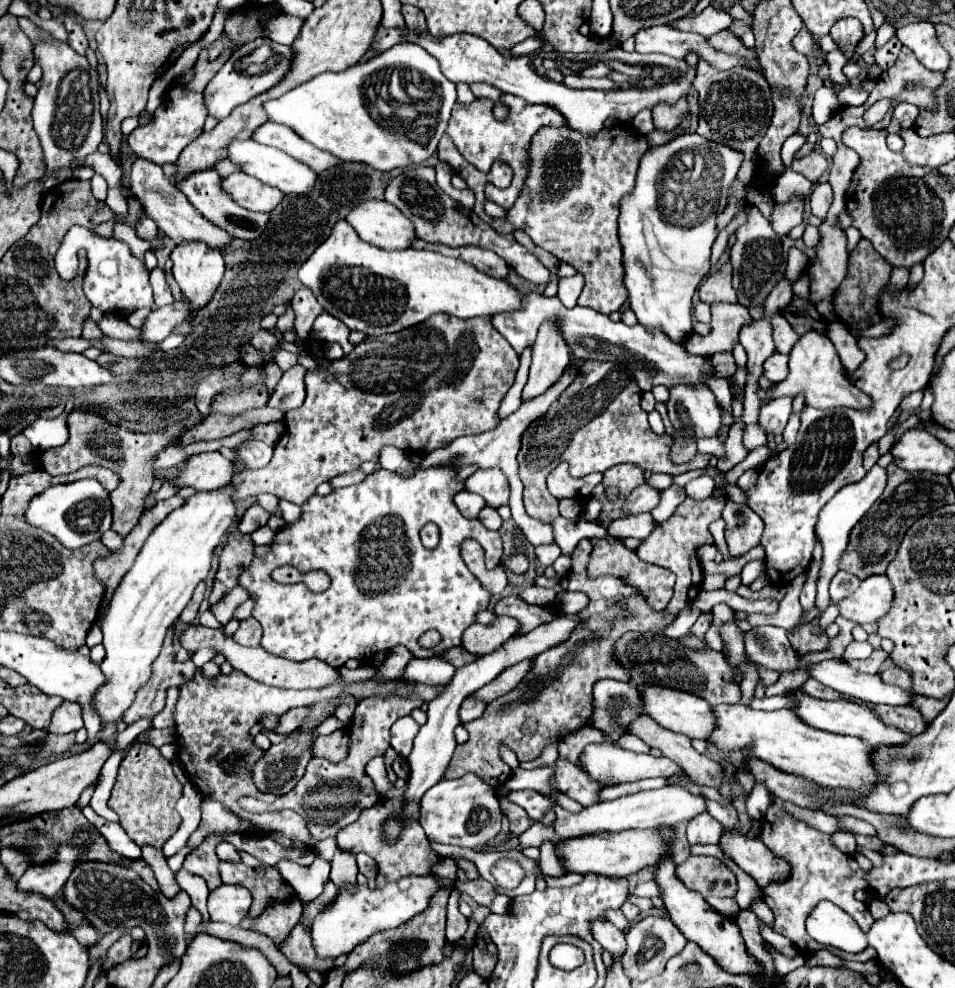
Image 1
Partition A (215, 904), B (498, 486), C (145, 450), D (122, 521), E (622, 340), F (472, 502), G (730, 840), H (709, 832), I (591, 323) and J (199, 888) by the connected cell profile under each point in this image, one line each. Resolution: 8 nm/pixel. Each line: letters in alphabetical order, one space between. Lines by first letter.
A
B
C D
E I
F
G
H
J

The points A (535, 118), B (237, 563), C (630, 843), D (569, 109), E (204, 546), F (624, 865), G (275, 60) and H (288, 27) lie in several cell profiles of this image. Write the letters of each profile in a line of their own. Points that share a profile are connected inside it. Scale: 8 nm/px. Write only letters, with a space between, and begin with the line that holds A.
A
B
C F
D
E
G
H

